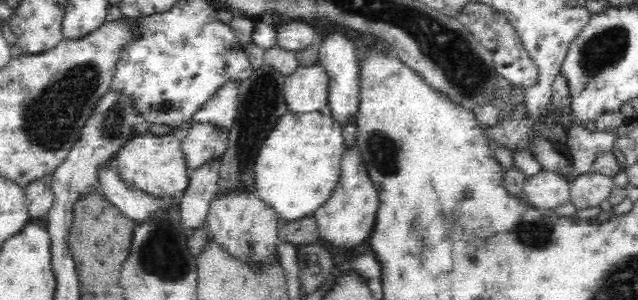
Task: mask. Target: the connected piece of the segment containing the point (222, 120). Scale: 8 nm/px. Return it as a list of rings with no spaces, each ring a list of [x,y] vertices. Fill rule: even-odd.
[[[234,84],[225,85],[210,102],[206,102],[206,106],[201,108],[193,123],[210,124],[229,136],[239,109],[238,88],[239,86]]]

